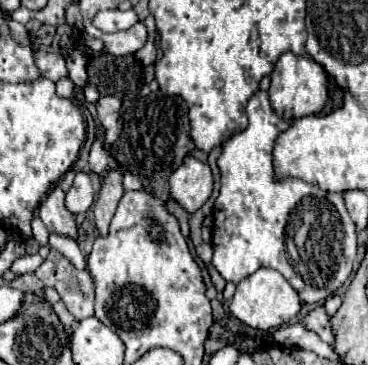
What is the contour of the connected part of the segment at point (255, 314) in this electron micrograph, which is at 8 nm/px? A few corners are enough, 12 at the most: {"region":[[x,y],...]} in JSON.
{"region":[[274,268],[240,280],[230,312],[250,328],[288,324],[298,294]]}

